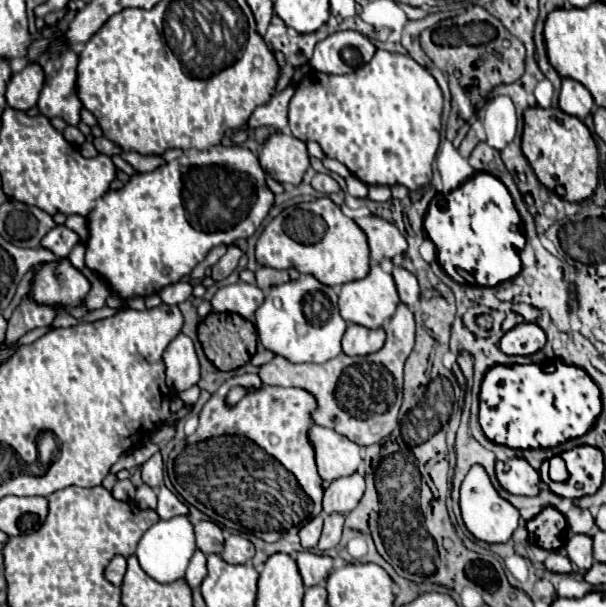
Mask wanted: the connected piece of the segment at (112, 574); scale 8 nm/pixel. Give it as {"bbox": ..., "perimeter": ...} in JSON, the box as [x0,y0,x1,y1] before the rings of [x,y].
{"bbox":[106,556,126,586],"perimeter":[[[114,556],[110,560],[110,564],[106,566],[106,580],[112,582],[114,586],[120,586],[122,578],[124,578],[124,572],[126,572],[126,558],[124,556]]]}

